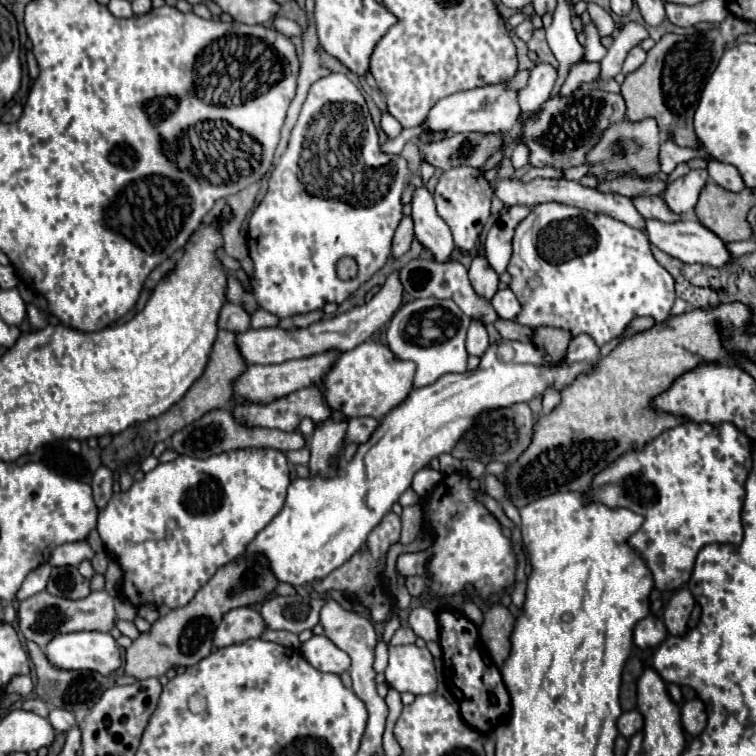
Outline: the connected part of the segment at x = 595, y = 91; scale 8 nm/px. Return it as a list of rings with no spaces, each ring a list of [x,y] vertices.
[[[598,87],[576,89],[572,95],[554,95],[538,109],[538,117],[528,117],[522,113],[520,119],[520,143],[530,151],[532,167],[554,167],[566,171],[570,167],[584,165],[584,153],[596,145],[596,137],[608,129],[608,125],[624,119],[624,99],[622,95],[602,91]]]

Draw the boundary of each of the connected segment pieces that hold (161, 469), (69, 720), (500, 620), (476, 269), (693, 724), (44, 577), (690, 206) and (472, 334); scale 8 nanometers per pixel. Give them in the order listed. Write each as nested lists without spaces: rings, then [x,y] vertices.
[[[238,449],[206,459],[180,455],[174,461],[160,463],[148,471],[144,479],[132,483],[128,491],[114,493],[108,505],[98,511],[96,531],[106,553],[122,569],[118,595],[130,601],[136,609],[142,605],[168,605],[170,609],[188,605],[198,589],[206,585],[222,565],[244,555],[256,533],[280,513],[290,485],[288,473],[290,467],[286,455],[276,449]]]
[[[52,709],[50,715],[48,715],[48,721],[52,723],[52,727],[58,733],[66,733],[70,727],[76,725],[76,715],[66,711],[66,709]]]
[[[494,605],[480,625],[480,637],[496,667],[502,667],[510,653],[510,635],[516,617],[502,605]]]
[[[476,255],[468,271],[474,291],[486,299],[492,299],[494,293],[498,291],[498,273],[490,267],[488,259],[484,255]]]
[[[692,699],[682,707],[682,725],[690,735],[700,735],[706,725],[706,709],[700,699]]]
[[[44,563],[44,565],[36,567],[36,569],[24,579],[20,591],[16,593],[16,599],[18,599],[18,601],[24,601],[24,599],[28,599],[28,597],[32,597],[32,595],[36,595],[36,593],[40,593],[40,591],[44,591],[44,589],[46,589],[46,583],[48,583],[48,577],[50,577],[50,571],[52,571],[50,563]]]
[[[692,169],[688,175],[672,181],[660,197],[668,205],[668,209],[672,209],[672,213],[676,215],[692,213],[698,201],[700,189],[706,185],[706,181],[708,181],[708,171]]]
[[[472,321],[468,329],[468,339],[466,339],[466,349],[470,355],[482,355],[488,349],[488,333],[486,327],[478,321]]]

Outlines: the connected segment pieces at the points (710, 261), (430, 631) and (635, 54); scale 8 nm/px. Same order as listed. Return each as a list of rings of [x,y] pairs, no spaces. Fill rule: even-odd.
[[[646,219],[646,237],[652,245],[662,249],[664,253],[684,261],[684,263],[700,263],[700,265],[710,265],[710,267],[720,267],[730,261],[730,255],[726,251],[724,241],[720,241],[712,231],[708,231],[704,225],[700,225],[698,219],[680,219],[674,223],[664,223],[656,219]]]
[[[418,607],[410,611],[410,627],[412,631],[422,637],[424,641],[440,641],[440,625],[438,625],[438,617],[426,609],[426,607]]]
[[[634,47],[634,49],[628,53],[628,57],[626,57],[624,65],[622,65],[622,73],[628,75],[628,73],[636,71],[644,61],[646,61],[646,51],[644,51],[642,47]]]

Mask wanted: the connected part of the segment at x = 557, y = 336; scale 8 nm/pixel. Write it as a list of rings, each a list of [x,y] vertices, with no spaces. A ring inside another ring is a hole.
[[[538,327],[534,331],[532,341],[536,341],[540,347],[544,347],[548,351],[550,357],[556,357],[556,359],[560,359],[568,347],[566,331],[554,329],[554,327]]]

